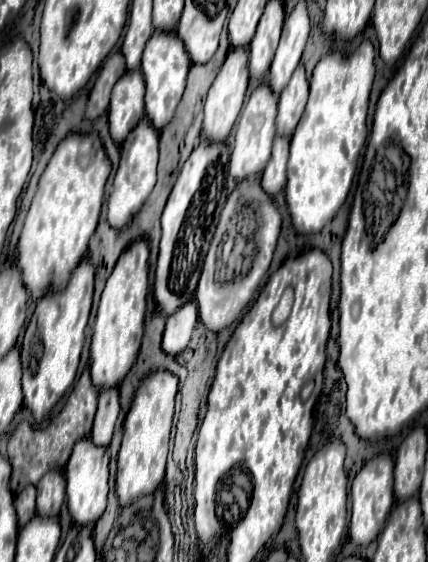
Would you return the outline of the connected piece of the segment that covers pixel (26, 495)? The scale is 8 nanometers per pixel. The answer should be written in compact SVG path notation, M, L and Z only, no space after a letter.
M34 485L26 487L16 497L16 513L18 513L18 525L20 527L30 523L30 519L34 517L34 513L36 513L36 487Z

